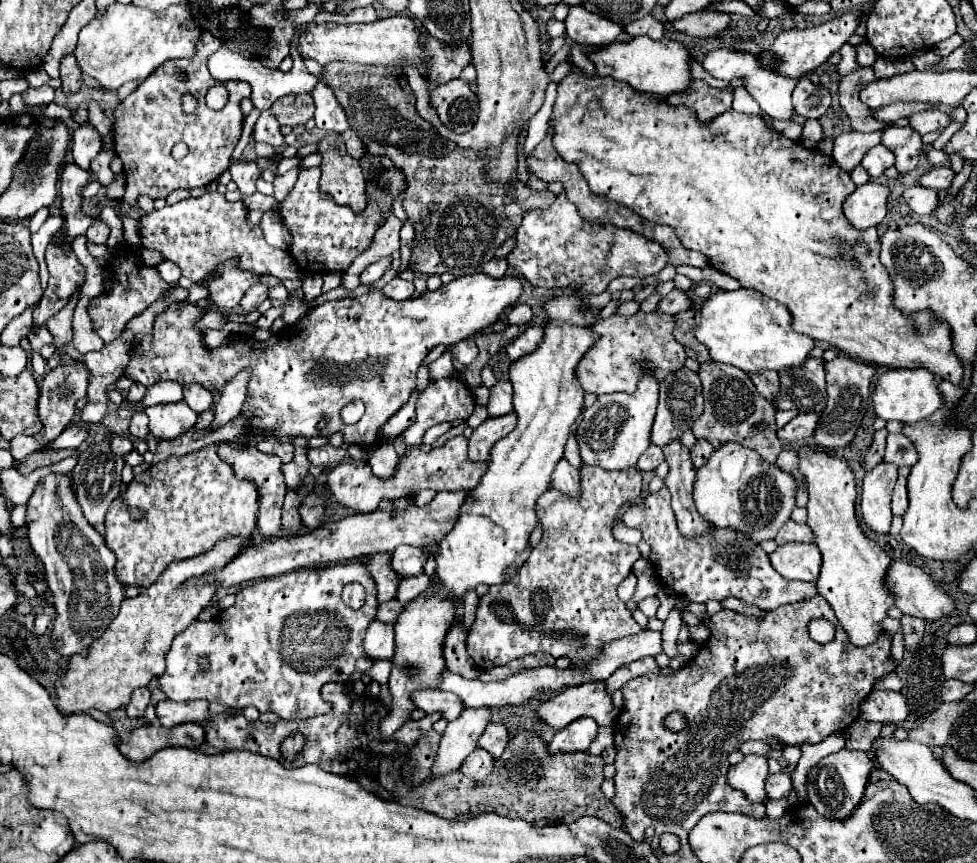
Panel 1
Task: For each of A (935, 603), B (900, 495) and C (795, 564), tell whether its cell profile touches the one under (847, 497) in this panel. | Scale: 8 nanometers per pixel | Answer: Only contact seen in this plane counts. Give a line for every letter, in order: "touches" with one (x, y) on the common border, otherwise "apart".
A: touches (885, 586)
B: apart
C: touches (821, 560)

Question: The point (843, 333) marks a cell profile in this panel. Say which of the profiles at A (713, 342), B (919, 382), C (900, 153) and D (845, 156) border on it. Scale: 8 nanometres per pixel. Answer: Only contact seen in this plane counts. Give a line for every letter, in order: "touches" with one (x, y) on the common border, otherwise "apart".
A: touches (784, 306)
B: touches (915, 366)
C: apart
D: touches (839, 166)

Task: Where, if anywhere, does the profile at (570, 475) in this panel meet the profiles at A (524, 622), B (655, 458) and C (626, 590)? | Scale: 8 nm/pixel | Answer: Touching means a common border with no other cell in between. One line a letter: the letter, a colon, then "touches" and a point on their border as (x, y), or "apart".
A: touches (568, 493)
B: apart
C: apart

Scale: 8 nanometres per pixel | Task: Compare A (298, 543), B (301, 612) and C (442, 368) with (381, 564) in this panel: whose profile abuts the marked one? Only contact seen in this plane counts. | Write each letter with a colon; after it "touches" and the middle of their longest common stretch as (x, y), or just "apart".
A: touches (377, 553)
B: touches (372, 580)
C: apart

